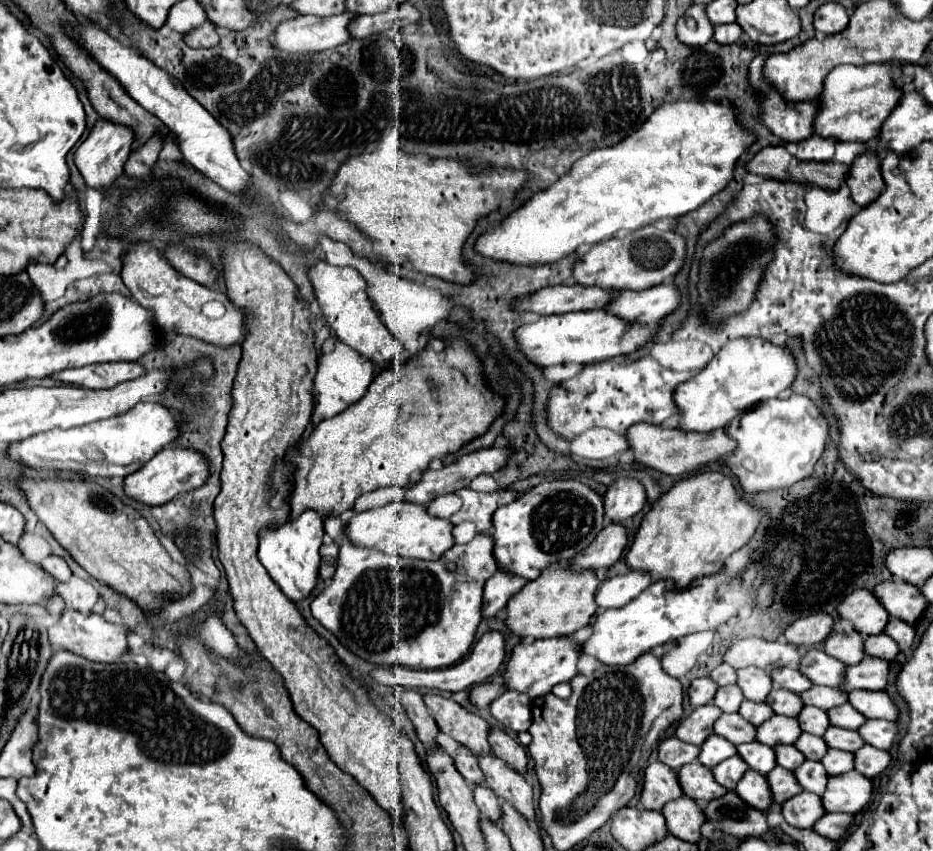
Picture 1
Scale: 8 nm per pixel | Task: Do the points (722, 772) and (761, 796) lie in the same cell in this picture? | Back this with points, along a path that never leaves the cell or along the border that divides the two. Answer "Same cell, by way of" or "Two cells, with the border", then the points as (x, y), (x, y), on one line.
Two cells, with the border (734, 792), (737, 783), (741, 780), (741, 777), (743, 777), (743, 775), (748, 770)

